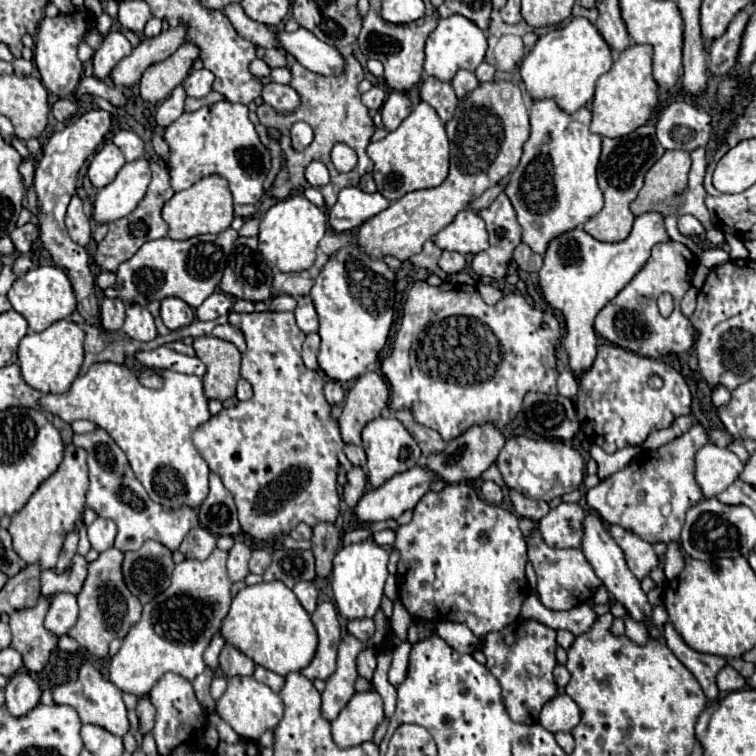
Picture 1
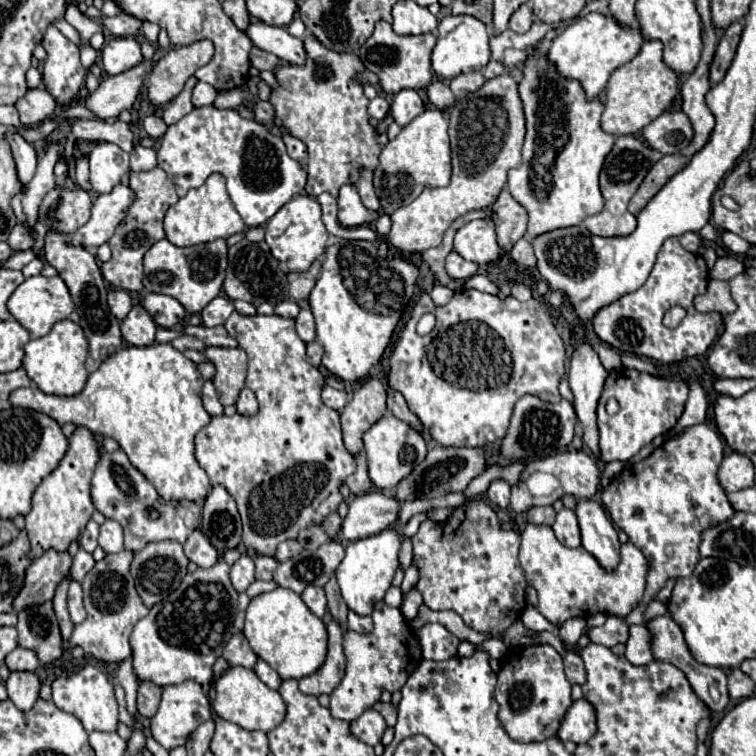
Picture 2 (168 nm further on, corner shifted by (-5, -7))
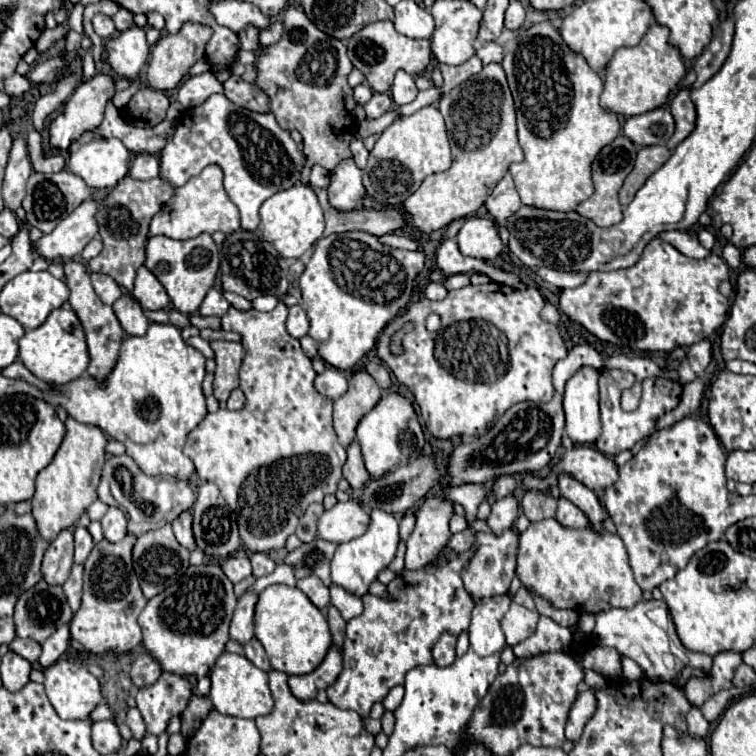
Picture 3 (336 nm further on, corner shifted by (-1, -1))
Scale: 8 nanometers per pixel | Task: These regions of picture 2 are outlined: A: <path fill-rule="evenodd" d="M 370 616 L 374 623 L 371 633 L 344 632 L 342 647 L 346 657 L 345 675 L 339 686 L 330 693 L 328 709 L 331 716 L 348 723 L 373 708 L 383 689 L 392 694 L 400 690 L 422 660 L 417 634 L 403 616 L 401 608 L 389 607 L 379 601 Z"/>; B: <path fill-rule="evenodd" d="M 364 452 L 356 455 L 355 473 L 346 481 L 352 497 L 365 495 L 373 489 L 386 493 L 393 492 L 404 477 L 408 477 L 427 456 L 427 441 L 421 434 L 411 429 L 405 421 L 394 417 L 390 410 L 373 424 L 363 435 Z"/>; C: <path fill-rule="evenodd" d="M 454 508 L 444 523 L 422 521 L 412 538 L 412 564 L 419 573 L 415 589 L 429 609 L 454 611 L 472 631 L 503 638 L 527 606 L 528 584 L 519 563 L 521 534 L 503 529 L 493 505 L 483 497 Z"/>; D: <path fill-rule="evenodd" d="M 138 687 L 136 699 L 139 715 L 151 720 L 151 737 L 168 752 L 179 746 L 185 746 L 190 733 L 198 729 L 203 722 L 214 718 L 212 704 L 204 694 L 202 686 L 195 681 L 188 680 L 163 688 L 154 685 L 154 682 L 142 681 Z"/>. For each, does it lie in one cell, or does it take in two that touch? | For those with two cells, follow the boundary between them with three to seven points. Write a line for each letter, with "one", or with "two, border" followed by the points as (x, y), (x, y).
A: one
B: two, border (364, 452), (367, 462), (367, 474), (373, 488)
C: one
D: two, border (162, 688), (158, 709), (151, 719)

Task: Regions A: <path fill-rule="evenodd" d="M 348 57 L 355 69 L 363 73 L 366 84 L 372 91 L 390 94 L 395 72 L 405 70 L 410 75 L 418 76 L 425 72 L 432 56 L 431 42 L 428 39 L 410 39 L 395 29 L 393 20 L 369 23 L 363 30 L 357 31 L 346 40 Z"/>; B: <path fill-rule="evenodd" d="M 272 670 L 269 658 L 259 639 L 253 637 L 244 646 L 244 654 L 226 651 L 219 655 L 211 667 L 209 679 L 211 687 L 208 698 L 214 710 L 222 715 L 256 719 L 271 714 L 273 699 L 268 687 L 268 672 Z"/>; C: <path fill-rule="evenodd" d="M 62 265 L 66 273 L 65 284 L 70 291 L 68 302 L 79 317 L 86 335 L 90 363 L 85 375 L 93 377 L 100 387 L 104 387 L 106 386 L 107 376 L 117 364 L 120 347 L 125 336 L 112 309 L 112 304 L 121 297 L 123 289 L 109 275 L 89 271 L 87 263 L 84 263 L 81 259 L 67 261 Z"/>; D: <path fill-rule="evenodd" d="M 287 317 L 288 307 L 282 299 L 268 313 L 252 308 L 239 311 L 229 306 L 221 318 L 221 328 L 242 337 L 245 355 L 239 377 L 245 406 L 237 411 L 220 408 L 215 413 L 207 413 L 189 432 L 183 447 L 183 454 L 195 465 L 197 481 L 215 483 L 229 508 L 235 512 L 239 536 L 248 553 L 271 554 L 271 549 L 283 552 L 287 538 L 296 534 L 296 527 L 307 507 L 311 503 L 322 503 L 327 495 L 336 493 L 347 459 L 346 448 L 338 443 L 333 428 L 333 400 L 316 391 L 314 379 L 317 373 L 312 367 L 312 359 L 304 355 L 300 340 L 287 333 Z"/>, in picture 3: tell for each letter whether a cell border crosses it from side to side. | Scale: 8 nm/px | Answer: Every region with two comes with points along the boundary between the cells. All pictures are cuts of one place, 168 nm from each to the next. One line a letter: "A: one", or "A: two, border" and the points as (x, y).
A: one
B: two, border (243, 656), (246, 656), (267, 672)
C: two, border (89, 271), (88, 277), (92, 289), (105, 303), (111, 306)
D: one

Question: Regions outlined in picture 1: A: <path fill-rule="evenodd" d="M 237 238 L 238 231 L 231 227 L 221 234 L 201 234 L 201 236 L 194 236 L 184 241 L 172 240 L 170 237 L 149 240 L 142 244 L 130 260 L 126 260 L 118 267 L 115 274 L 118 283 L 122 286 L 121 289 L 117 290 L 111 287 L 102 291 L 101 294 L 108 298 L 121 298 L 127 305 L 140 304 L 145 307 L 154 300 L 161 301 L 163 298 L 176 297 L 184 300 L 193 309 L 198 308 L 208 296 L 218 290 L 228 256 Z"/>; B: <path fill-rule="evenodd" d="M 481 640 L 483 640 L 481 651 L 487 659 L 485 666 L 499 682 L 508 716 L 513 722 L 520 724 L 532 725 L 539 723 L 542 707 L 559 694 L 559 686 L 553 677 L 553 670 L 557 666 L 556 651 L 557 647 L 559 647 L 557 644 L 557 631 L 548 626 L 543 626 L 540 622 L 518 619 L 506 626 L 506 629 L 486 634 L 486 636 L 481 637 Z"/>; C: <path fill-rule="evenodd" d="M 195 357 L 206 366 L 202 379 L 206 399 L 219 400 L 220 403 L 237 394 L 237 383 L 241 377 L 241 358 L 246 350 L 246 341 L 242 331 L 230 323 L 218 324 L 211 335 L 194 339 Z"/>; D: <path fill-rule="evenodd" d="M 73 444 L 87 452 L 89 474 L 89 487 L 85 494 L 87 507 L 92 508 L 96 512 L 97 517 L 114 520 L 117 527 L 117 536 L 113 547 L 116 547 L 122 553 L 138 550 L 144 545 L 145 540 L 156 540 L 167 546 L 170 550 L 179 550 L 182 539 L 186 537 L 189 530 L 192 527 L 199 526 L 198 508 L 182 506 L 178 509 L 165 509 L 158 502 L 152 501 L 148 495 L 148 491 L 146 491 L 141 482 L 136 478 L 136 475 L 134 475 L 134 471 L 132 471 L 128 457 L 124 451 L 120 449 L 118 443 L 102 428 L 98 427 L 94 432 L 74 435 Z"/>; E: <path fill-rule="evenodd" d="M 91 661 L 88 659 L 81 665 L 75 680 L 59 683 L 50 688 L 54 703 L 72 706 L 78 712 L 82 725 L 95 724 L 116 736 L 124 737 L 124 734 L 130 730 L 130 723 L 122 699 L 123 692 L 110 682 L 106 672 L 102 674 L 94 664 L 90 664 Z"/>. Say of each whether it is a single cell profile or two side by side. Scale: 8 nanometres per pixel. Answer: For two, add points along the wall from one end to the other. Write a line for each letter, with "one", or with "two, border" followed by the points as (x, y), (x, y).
A: one
B: one
C: two, border (211, 335), (230, 341), (242, 353)
D: one
E: one

